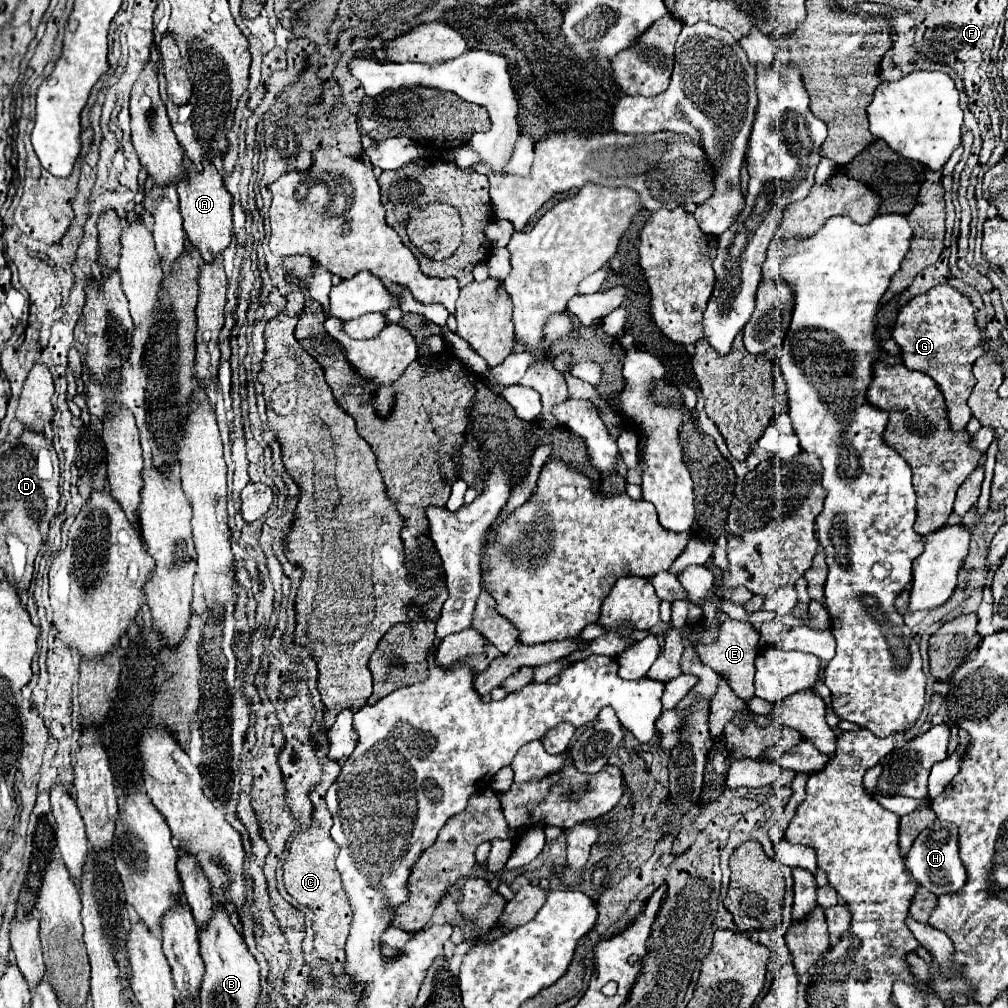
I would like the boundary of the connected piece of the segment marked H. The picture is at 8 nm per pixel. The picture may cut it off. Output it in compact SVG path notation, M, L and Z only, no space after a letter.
M933 826L933 828L927 828L923 830L909 854L907 854L907 868L911 872L911 876L921 884L925 886L927 890L931 890L933 894L951 894L951 892L957 892L967 876L965 876L965 868L961 864L961 858L959 858L959 846L957 846L957 828L947 828L947 826Z

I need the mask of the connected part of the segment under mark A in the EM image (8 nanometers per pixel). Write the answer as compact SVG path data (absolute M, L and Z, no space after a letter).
M207 162L203 172L197 172L191 164L185 178L179 182L179 204L183 216L183 228L193 248L201 254L203 262L211 262L221 256L233 240L233 220L231 220L231 194L227 192L217 168Z

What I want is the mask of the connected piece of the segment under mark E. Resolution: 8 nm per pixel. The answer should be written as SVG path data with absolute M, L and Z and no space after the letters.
M727 616L721 620L719 640L715 644L695 644L695 650L697 650L699 658L703 660L703 664L711 666L717 674L727 678L729 686L733 688L733 692L739 698L749 700L754 696L755 656L759 652L759 639L760 632L755 630L749 622L731 620Z

